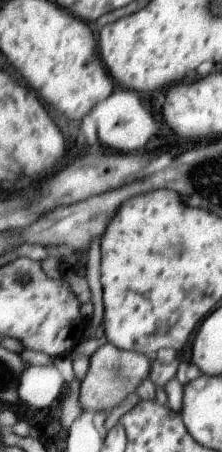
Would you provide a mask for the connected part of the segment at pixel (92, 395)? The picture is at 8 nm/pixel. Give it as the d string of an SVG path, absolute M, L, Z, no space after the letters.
M94 335L88 340L81 341L81 348L73 352L71 360L74 377L80 381L80 404L84 406L84 412L109 412L125 400L127 394L135 393L135 386L141 384L143 378L148 378L154 386L163 387L175 376L175 370L180 363L175 357L168 363L157 359L149 360L147 356L135 351L124 351L106 342L105 336L97 338Z

